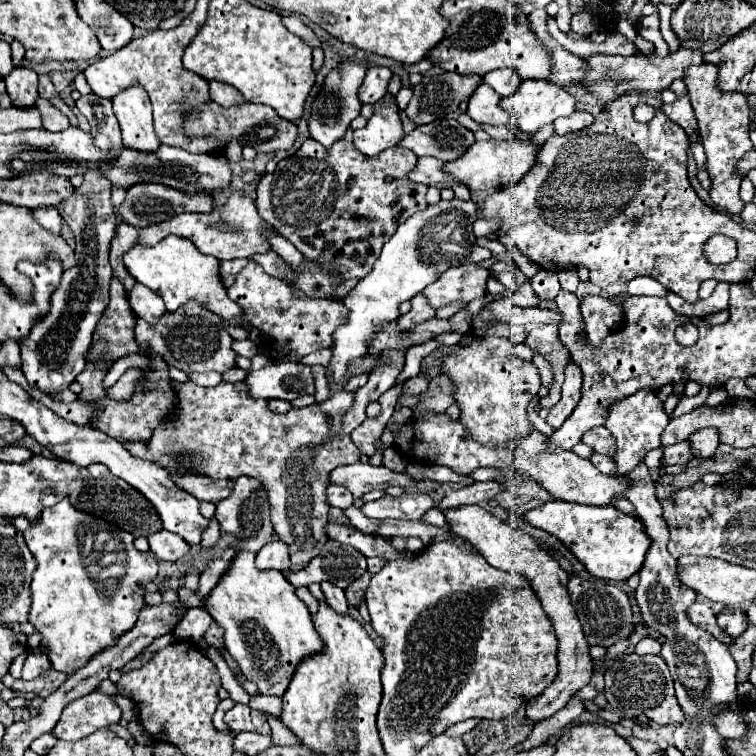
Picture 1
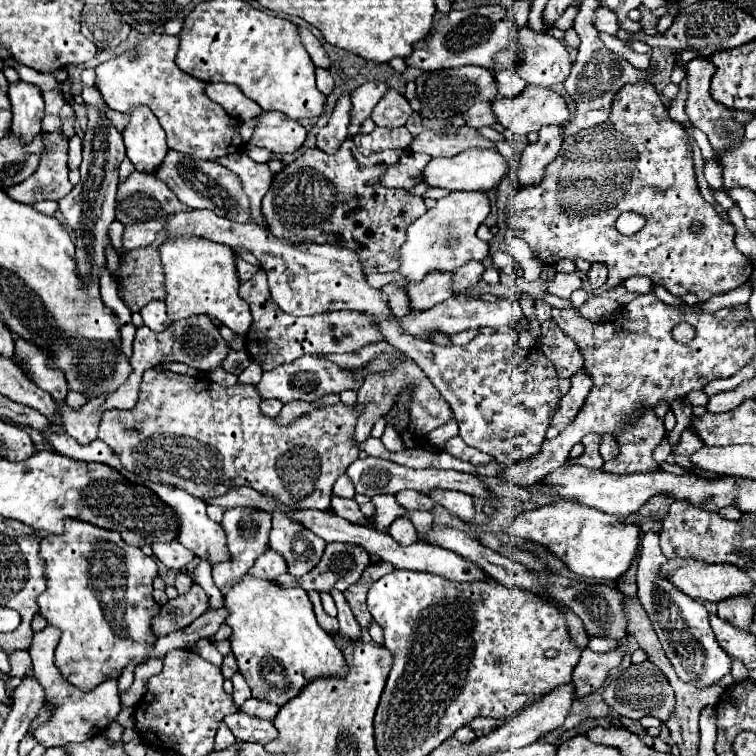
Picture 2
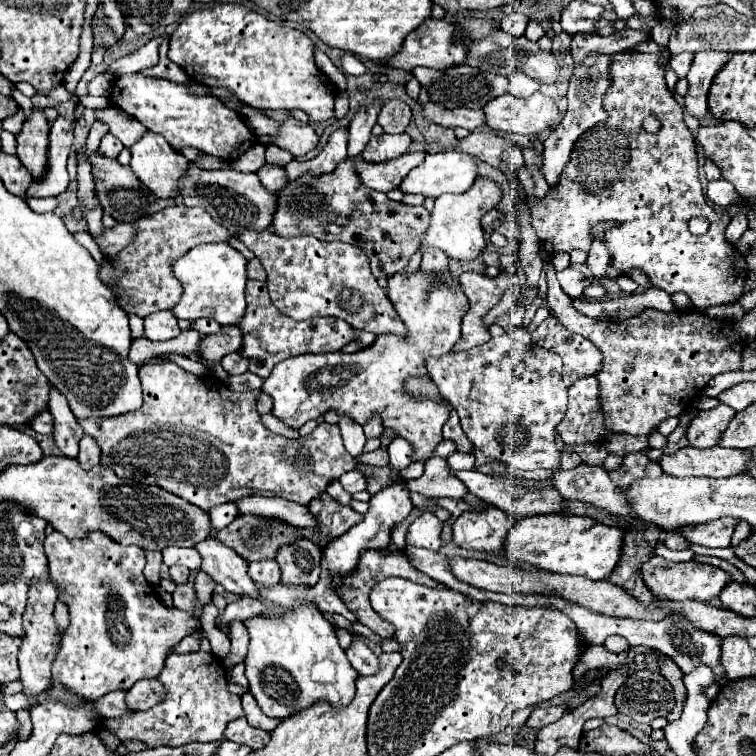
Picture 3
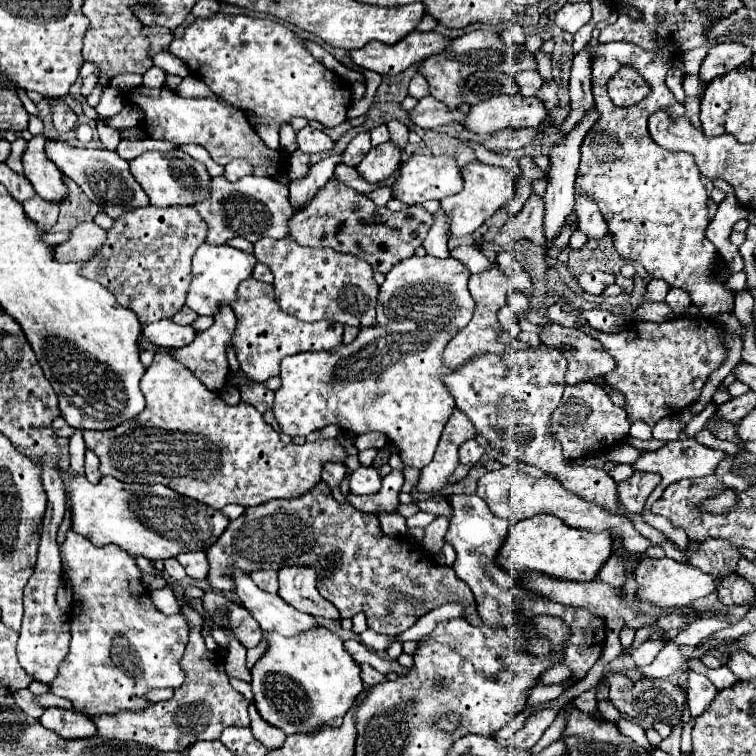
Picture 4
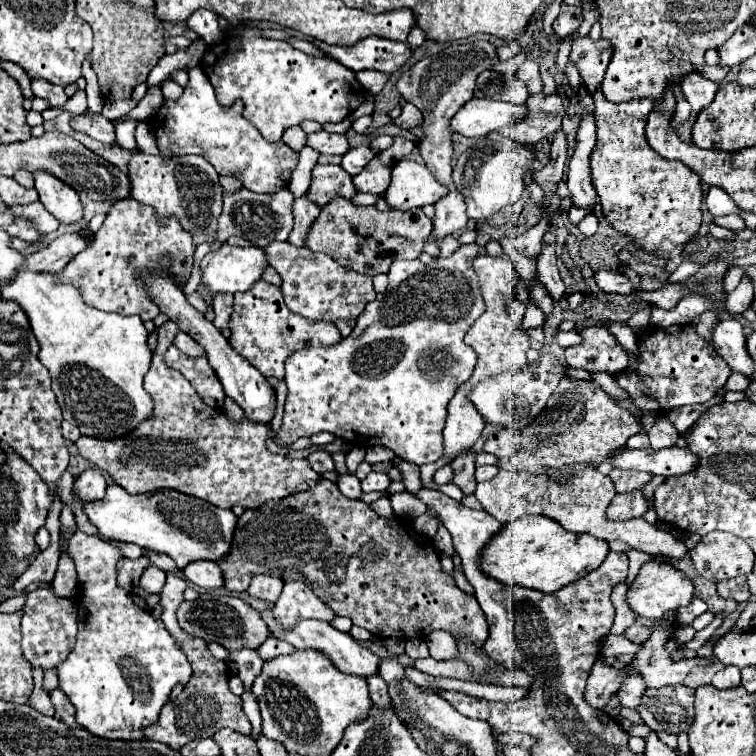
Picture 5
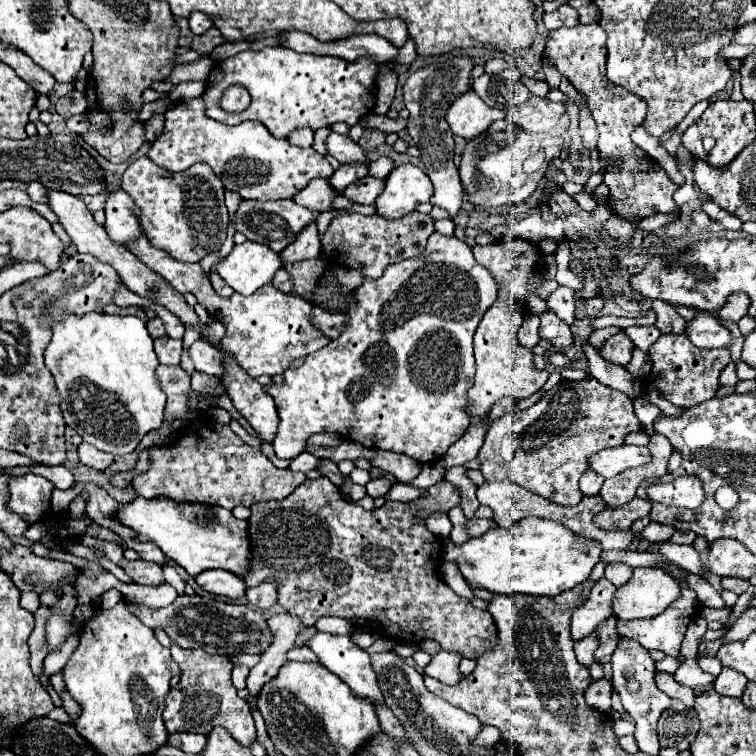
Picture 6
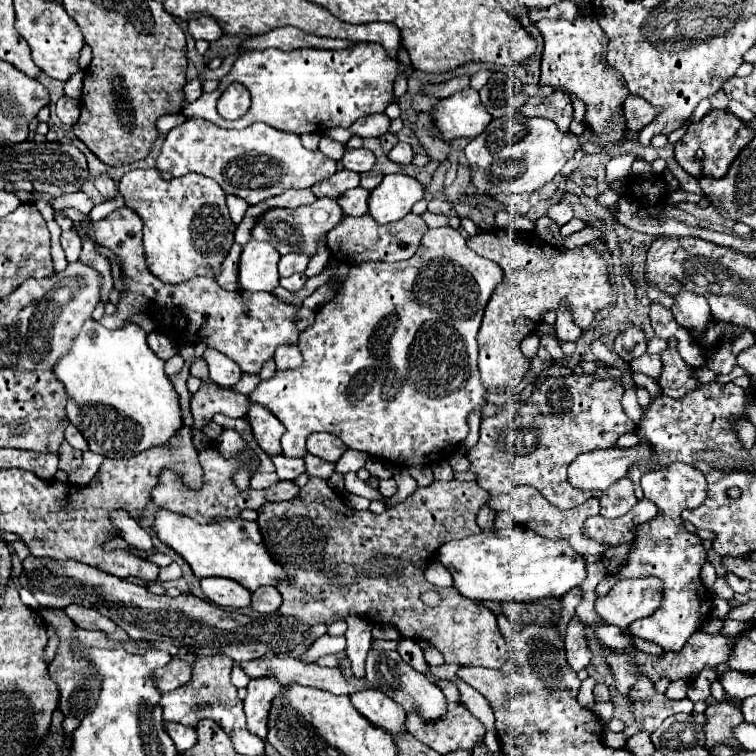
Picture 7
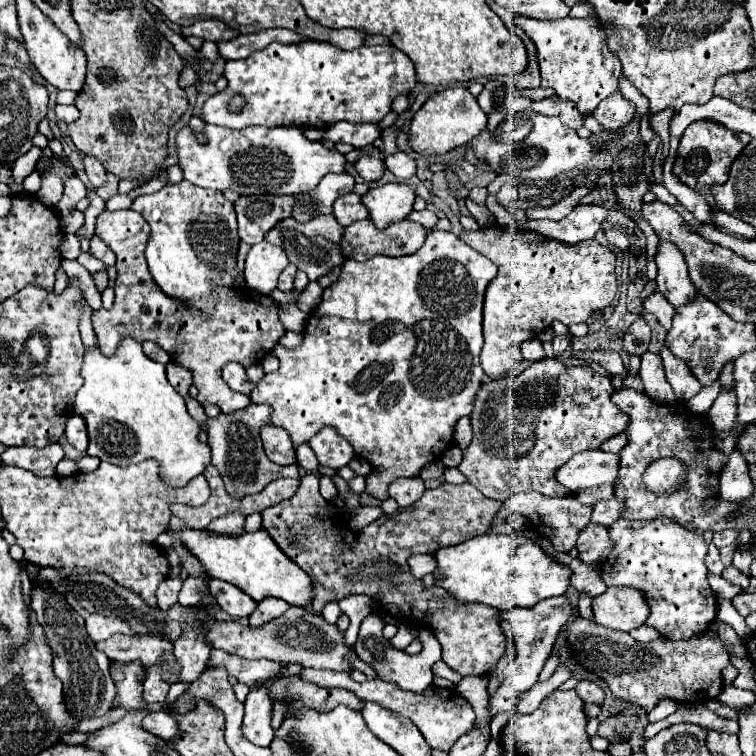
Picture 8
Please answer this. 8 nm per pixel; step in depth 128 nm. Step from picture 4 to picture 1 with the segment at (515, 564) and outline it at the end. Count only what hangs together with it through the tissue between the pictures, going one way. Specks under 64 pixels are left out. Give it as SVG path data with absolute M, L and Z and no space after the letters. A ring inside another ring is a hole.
M552 500L528 510L524 518L532 526L560 538L592 576L616 582L628 580L632 574L640 572L640 564L644 564L648 544L652 542L636 514L624 514L614 506L588 508L586 504L564 504L564 500Z

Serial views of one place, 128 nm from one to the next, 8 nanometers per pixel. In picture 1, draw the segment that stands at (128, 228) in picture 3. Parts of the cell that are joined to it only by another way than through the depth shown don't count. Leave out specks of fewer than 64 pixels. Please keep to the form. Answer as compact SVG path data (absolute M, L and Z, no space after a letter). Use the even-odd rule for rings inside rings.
M234 190L230 194L230 198L226 200L226 204L216 206L210 214L180 214L180 216L174 216L166 222L154 224L152 228L144 228L140 232L138 242L154 246L162 238L166 238L170 234L176 234L180 238L192 240L194 246L202 254L210 254L218 260L234 260L234 258L250 258L258 252L268 252L272 246L268 244L268 238L266 238L264 232L270 230L270 228L272 226L268 226L260 218L260 214L256 212L254 200L244 190ZM220 226L228 226L228 228L220 228Z

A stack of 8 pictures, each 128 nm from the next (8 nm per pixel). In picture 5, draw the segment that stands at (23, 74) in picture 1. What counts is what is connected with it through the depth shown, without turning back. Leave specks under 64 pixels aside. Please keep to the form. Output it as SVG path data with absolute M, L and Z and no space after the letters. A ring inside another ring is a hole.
M34 172L34 188L40 194L40 202L62 224L72 224L82 218L82 204L78 194L50 172Z

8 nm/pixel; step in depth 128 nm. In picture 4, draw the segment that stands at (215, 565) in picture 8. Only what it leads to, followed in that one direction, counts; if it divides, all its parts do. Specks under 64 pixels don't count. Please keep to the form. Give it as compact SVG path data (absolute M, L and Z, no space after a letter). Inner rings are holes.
M60 470L60 476L66 486L72 530L92 544L116 544L132 556L166 560L182 552L206 550L230 524L220 510L186 498L162 484L126 484L112 476L102 476L98 484L90 484L84 474L74 474L72 470Z

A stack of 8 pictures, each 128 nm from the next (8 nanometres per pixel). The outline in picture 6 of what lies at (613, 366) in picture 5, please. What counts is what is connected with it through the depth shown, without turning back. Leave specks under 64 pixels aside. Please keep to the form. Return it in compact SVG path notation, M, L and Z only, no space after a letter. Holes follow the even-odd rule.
M620 332L620 334L614 334L610 336L602 346L600 346L600 356L608 362L614 362L614 364L620 364L620 366L626 366L632 358L632 350L634 350L634 344L632 340Z

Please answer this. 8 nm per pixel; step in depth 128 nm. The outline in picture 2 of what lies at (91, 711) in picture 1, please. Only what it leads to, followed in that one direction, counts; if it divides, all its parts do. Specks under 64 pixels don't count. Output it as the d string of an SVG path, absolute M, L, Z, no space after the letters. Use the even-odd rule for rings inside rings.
M46 626L42 632L34 634L32 646L28 650L32 664L34 664L34 676L36 676L36 680L40 680L40 684L44 688L45 701L54 706L50 720L44 726L36 728L36 732L34 732L36 742L44 744L46 748L64 746L64 744L70 744L70 742L84 742L84 740L96 736L100 730L104 730L112 720L116 720L118 712L122 710L122 704L120 704L120 698L118 698L118 680L116 678L104 680L102 684L98 684L90 692L82 692L76 686L69 684L58 672L58 669L54 666L52 654L40 654L40 652L54 652L58 640L60 640L60 630Z

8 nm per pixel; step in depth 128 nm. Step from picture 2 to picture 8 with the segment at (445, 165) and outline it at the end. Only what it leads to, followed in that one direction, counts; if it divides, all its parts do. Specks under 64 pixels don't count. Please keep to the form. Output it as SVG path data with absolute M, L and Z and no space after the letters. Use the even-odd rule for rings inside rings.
M386 182L362 196L362 202L368 208L368 214L376 228L386 228L392 222L404 220L412 212L414 200L414 186L404 182Z

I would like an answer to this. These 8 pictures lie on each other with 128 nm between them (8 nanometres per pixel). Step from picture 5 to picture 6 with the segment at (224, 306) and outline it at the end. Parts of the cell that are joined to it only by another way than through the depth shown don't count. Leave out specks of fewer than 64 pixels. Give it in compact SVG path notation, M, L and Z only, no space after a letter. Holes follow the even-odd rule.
M210 274L210 282L212 282L212 286L214 286L214 290L216 290L216 294L220 296L220 298L230 298L232 294L234 294L234 290L218 276L218 274Z

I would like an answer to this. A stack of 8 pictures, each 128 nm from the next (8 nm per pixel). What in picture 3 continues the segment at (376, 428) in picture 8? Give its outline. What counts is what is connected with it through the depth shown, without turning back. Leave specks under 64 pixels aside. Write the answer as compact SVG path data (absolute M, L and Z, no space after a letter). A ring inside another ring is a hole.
M420 270L412 276L402 272L390 276L388 298L406 324L408 338L402 340L392 334L378 336L370 348L358 350L356 354L332 352L286 358L276 364L272 374L264 380L262 392L270 394L274 400L272 414L292 428L300 428L304 422L318 418L330 408L338 410L338 414L348 414L358 424L364 424L374 412L380 412L384 426L392 428L416 448L412 460L428 460L442 440L442 426L448 420L450 406L444 408L432 400L414 400L404 394L402 386L408 376L426 376L424 360L428 356L440 356L454 348L460 340L460 322L468 310L468 300L458 278L438 282L432 276L424 276Z

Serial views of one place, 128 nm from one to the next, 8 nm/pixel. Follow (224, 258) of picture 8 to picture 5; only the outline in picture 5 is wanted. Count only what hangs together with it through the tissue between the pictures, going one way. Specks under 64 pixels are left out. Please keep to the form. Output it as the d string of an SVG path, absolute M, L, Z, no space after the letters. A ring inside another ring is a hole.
M144 152L132 154L132 160L128 164L128 176L132 182L132 198L138 200L140 204L148 204L152 206L160 216L178 216L184 230L192 232L194 242L206 242L214 236L216 232L216 218L222 212L222 186L218 184L218 172L208 164L208 160L204 160L202 156L150 156Z

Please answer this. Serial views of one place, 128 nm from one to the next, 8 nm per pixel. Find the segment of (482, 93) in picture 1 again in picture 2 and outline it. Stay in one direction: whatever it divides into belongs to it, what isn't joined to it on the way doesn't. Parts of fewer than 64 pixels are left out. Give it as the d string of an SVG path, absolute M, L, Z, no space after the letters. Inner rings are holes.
M492 100L476 102L468 112L464 112L466 126L478 128L478 126L496 126L496 116L492 112Z

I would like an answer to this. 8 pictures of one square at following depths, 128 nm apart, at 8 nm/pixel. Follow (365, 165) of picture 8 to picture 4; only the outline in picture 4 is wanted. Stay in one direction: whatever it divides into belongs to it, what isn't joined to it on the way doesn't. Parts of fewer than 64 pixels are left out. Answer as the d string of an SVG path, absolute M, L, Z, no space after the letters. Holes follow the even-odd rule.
M306 126L302 130L296 132L296 142L298 142L298 150L302 152L324 152L330 150L334 146L334 140L328 138L322 130L316 130L312 126Z

